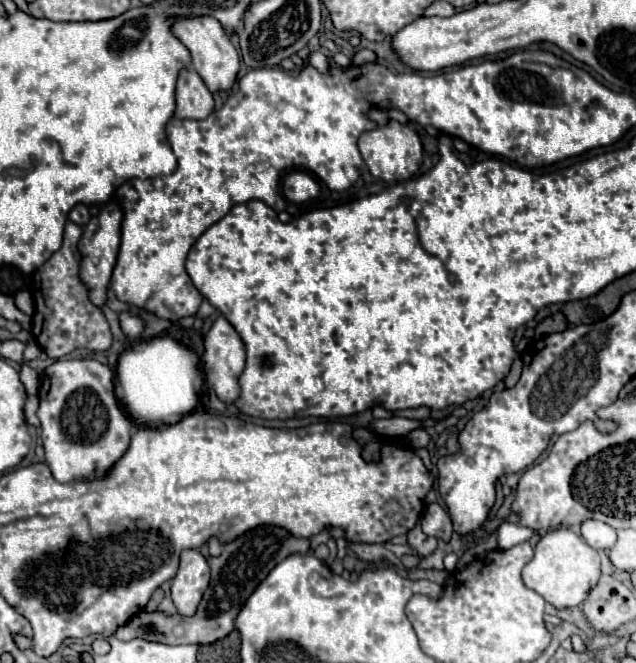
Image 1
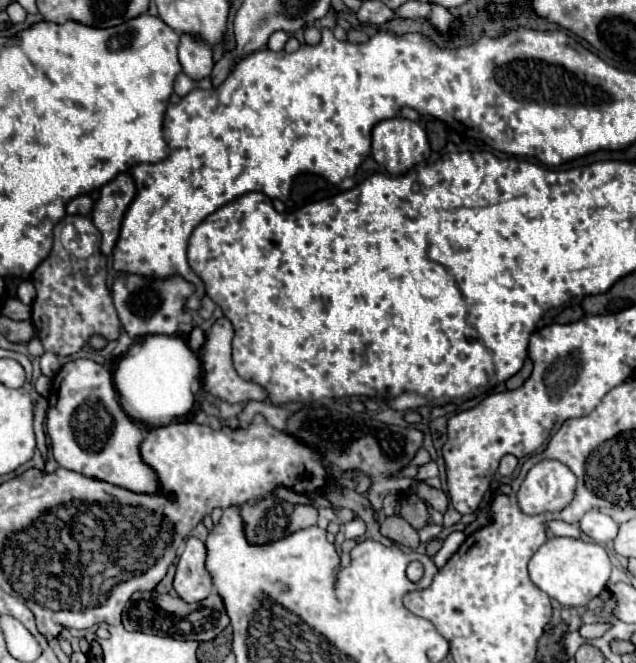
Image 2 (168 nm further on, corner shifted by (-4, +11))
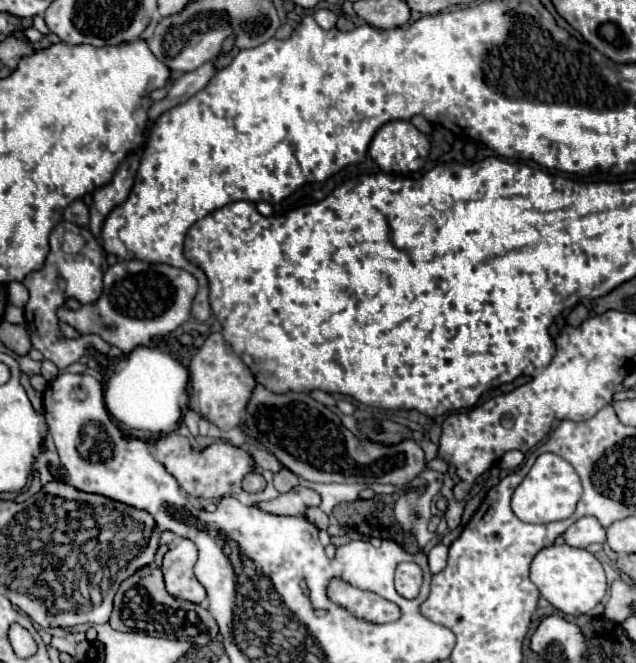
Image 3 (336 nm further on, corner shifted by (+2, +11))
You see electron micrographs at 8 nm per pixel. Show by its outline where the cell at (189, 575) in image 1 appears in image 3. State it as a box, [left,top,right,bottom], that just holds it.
[162,540,206,604]

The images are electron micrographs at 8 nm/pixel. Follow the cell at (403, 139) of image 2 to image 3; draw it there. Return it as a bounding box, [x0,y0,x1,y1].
[368,120,430,174]

